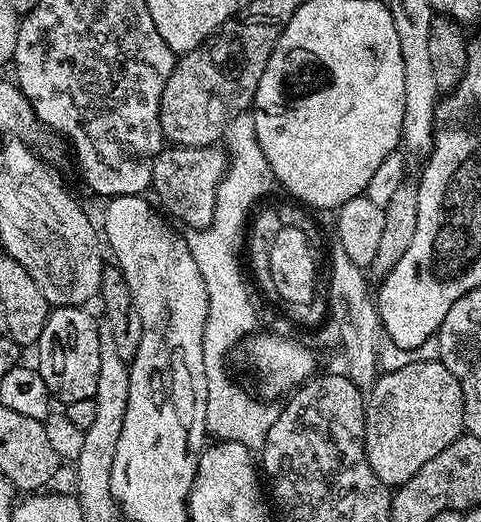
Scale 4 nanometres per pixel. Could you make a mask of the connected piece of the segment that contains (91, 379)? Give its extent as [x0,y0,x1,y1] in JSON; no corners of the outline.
[35,305,100,406]

